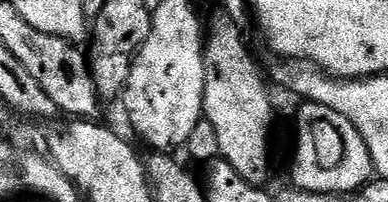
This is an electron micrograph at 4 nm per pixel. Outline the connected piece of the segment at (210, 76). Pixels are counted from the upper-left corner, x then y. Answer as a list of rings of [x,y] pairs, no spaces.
[[[229,17],[221,18],[211,23],[209,20],[208,34],[205,36],[204,119],[215,127],[221,158],[232,165],[244,181],[262,185],[270,175],[270,130],[274,127],[271,88],[264,78],[263,68],[262,71],[258,68],[257,61],[246,48],[240,24]]]

